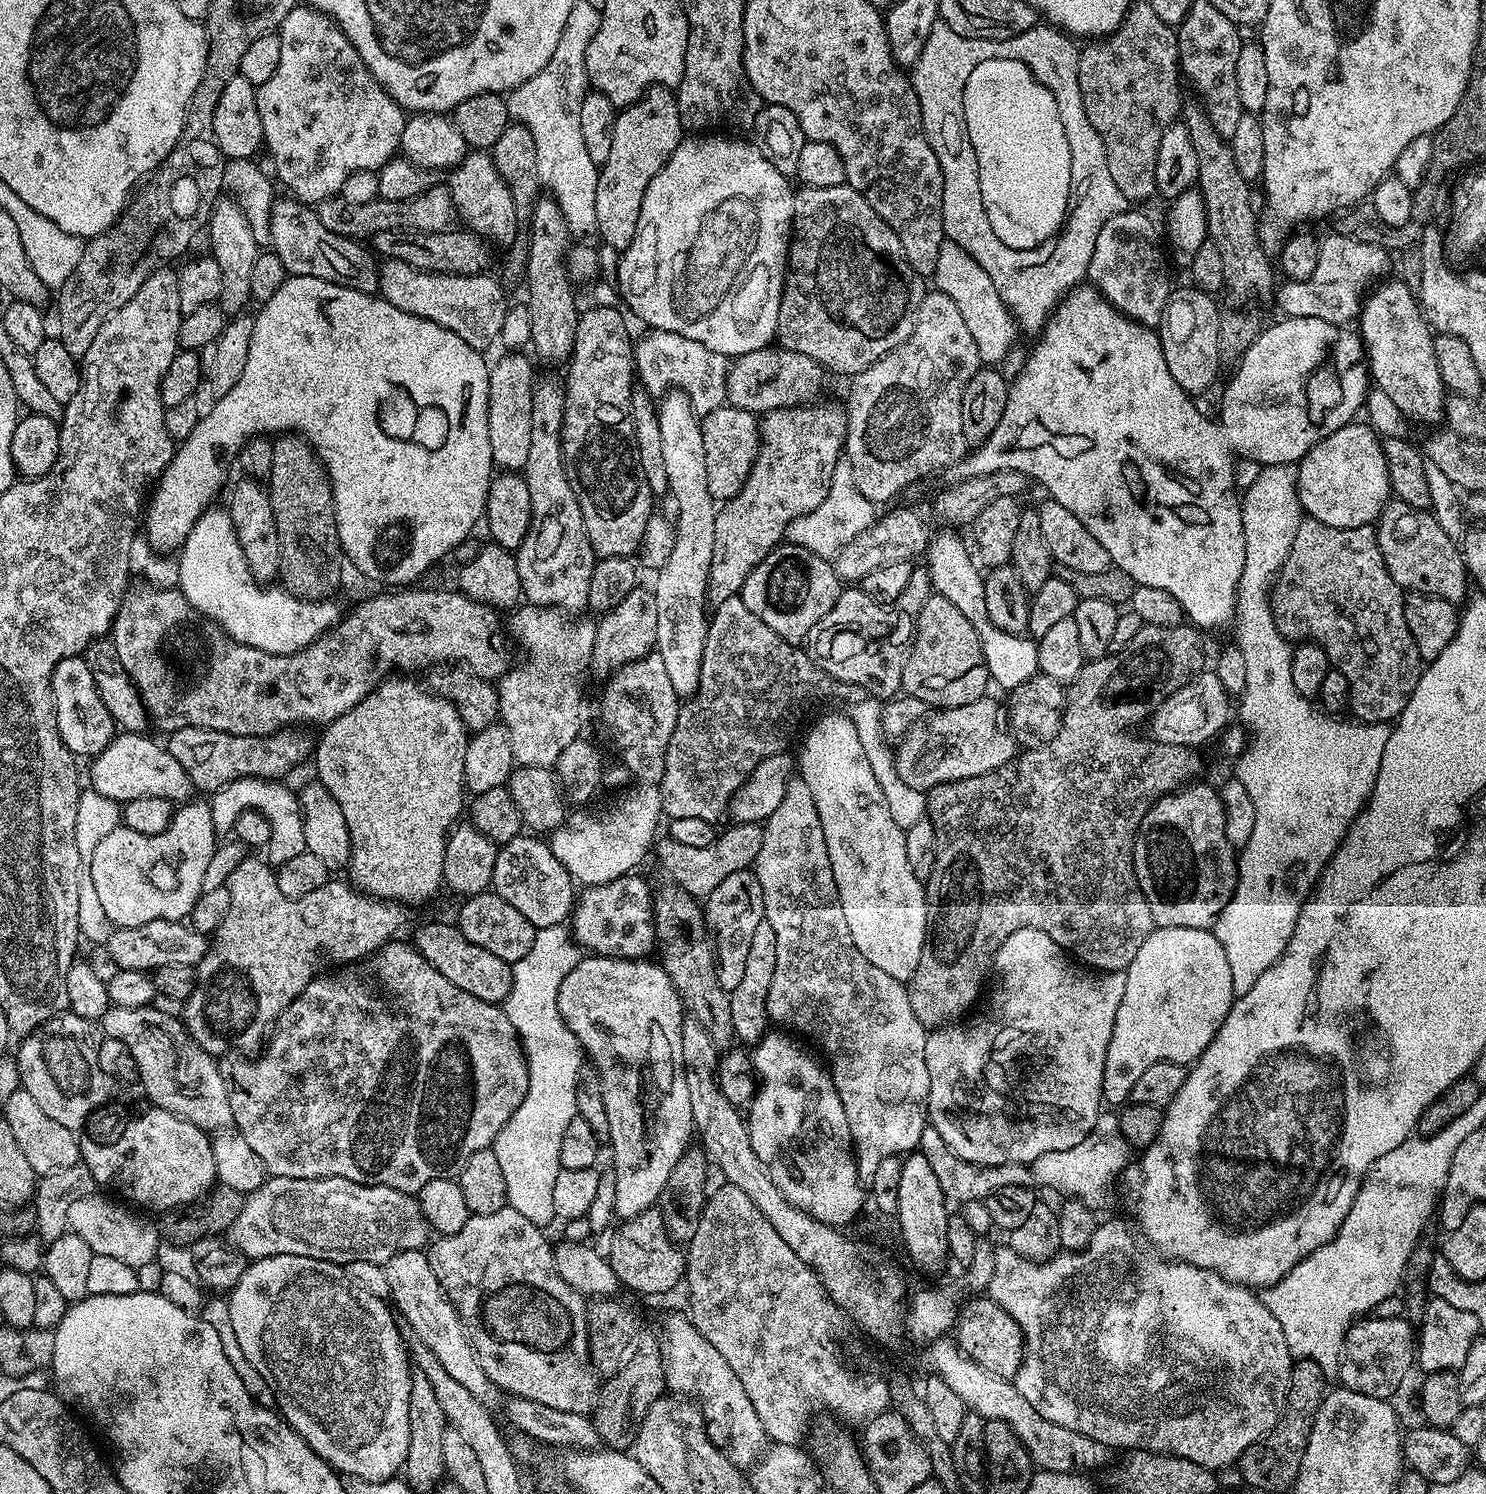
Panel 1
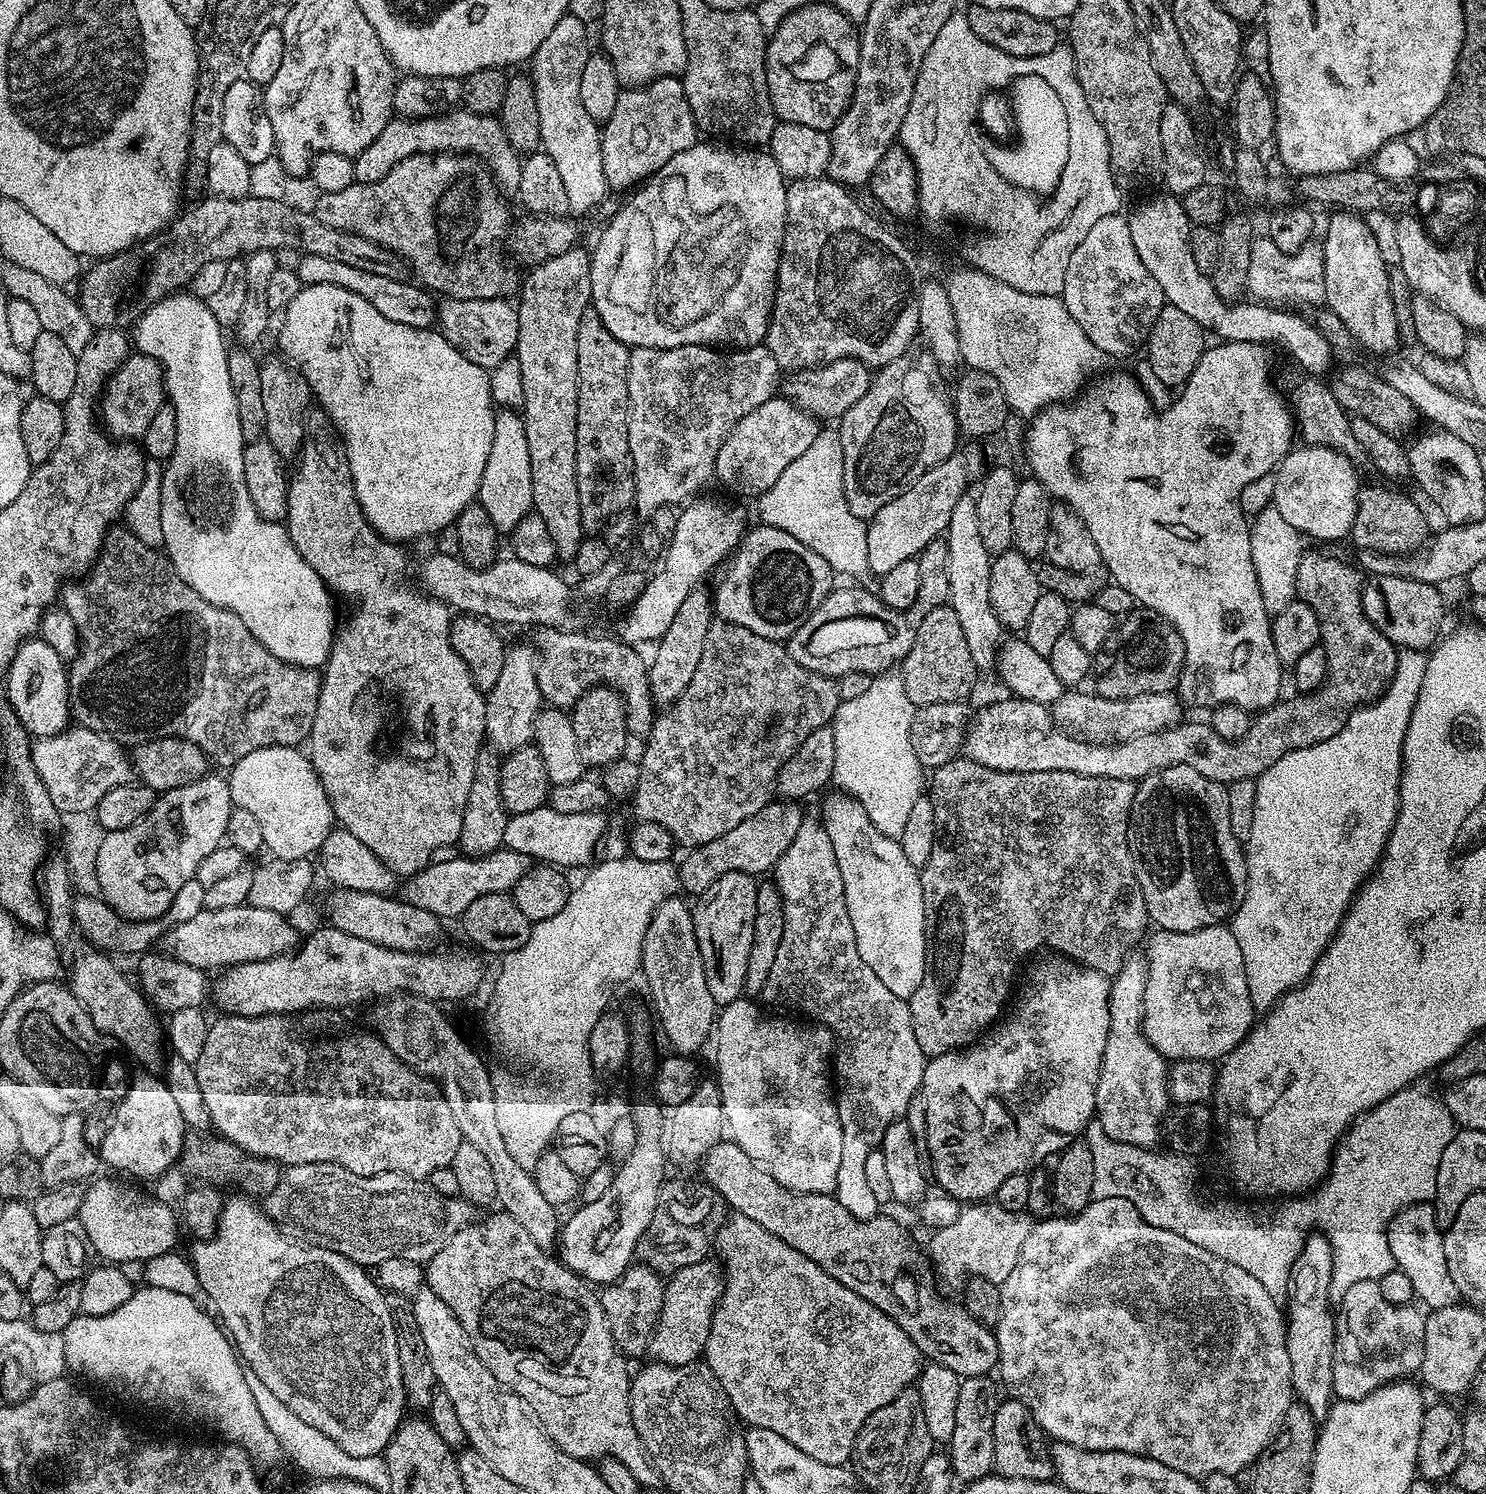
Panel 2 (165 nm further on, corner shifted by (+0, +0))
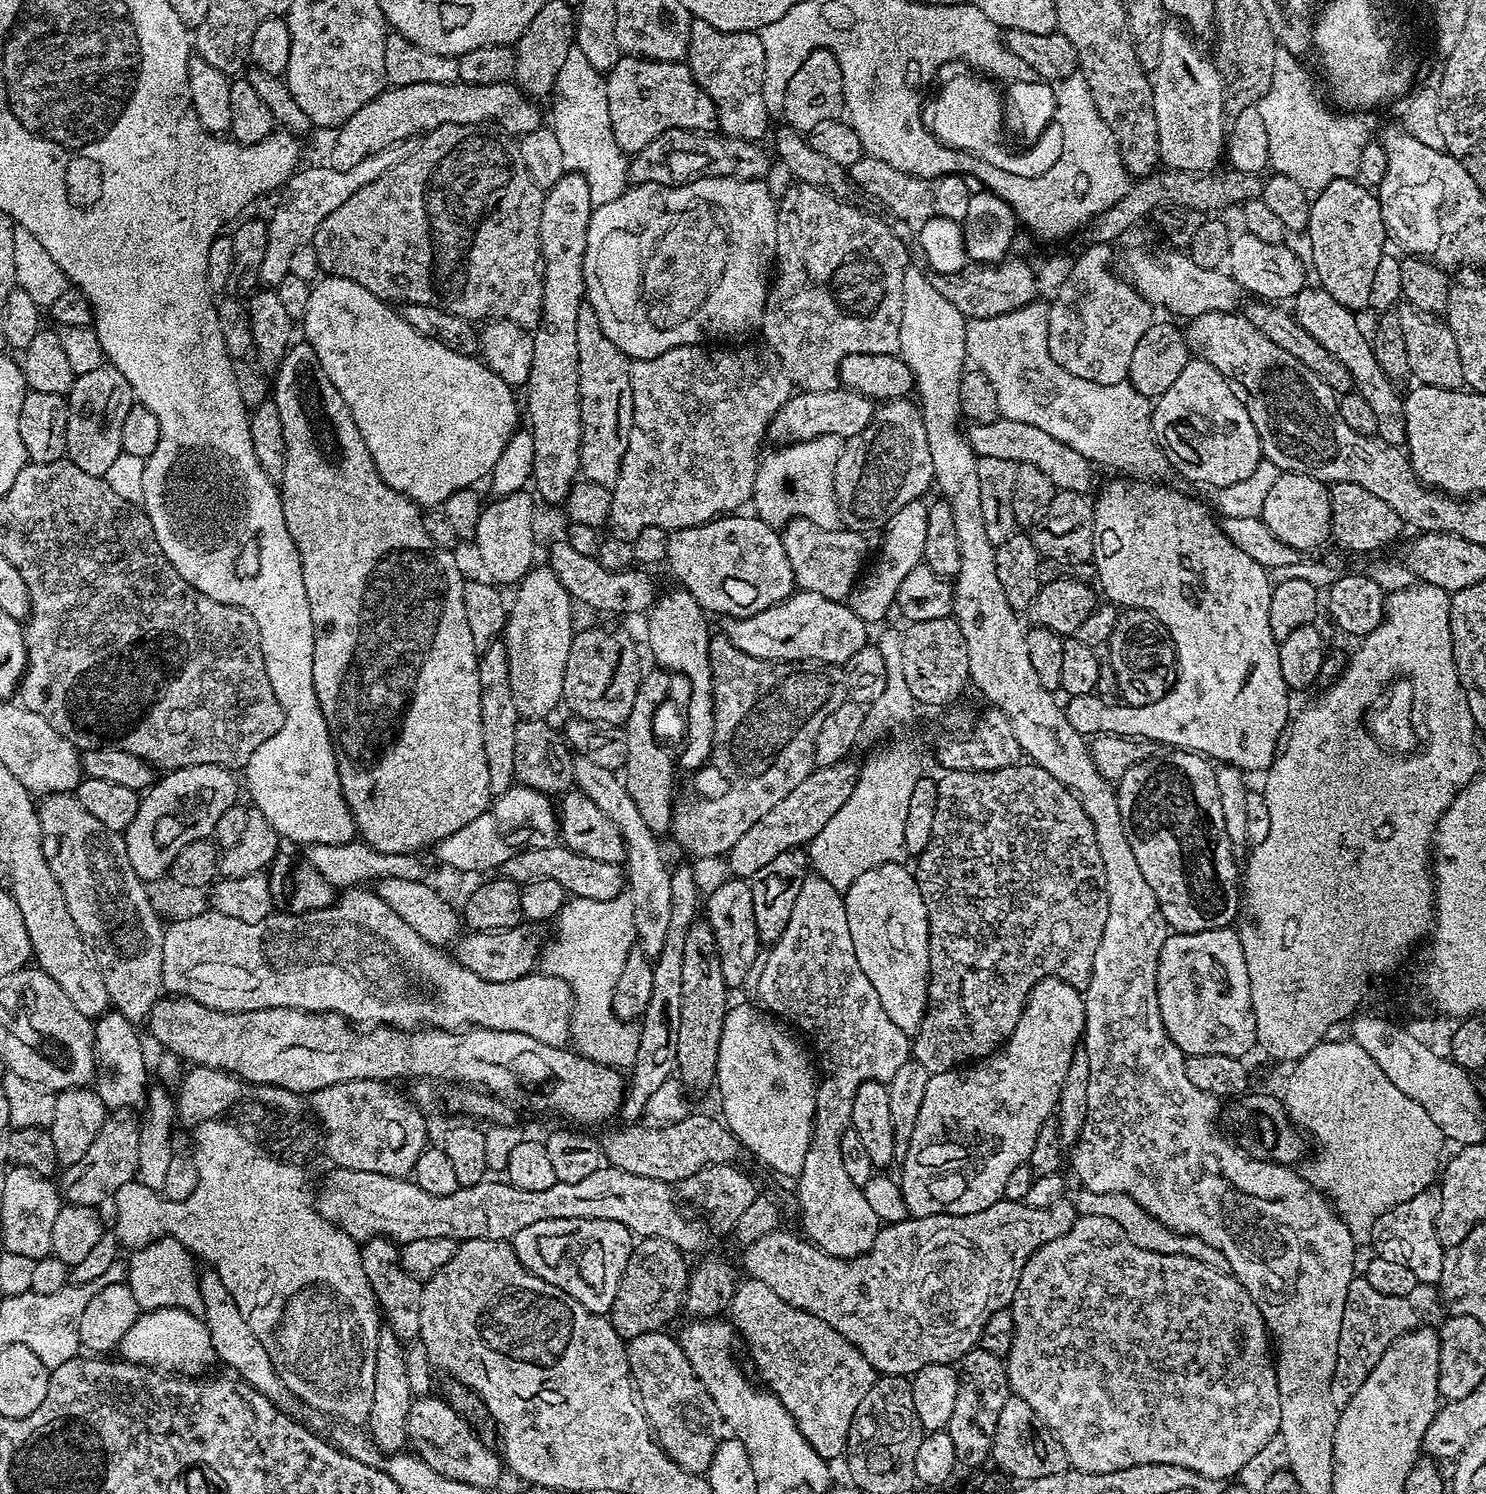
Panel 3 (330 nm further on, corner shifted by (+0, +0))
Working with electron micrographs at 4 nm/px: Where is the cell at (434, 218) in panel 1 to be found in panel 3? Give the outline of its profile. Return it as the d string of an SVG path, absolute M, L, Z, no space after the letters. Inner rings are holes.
M447 124L438 126L433 132L427 133L413 147L412 153L402 162L398 162L398 166L390 166L390 170L386 170L382 178L374 178L370 186L362 186L358 194L346 198L346 202L342 202L342 206L338 206L338 210L334 210L318 226L311 245L318 254L321 273L350 278L350 282L358 282L358 286L366 286L366 290L370 290L385 302L395 302L400 306L405 304L434 306L438 310L446 310L458 318L466 318L473 322L505 320L523 328L535 330L542 316L542 290L544 289L540 258L540 223L542 222L544 194L545 189L539 188L534 178L530 178L526 170L526 162L522 162L520 145L515 139L503 134L493 134L475 124Z

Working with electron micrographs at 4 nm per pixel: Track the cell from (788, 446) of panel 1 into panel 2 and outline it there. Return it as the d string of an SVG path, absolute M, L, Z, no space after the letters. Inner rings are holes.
M698 586L690 594L686 594L686 602L678 606L678 614L674 614L674 622L666 629L666 634L655 645L656 653L648 664L648 691L657 705L671 706L677 698L690 686L690 678L694 678L694 670L698 670L698 662L702 659L702 649L706 646L706 634L714 623L714 600L704 589Z

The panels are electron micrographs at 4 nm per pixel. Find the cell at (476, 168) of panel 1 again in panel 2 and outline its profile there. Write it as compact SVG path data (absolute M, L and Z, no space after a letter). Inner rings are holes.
M460 106L441 116L422 116L419 118L393 118L389 120L386 130L366 146L353 159L355 183L378 182L378 178L386 178L394 166L411 161L417 156L430 156L441 152L459 152L479 156L485 161L496 179L496 187L505 194L516 194L522 182L521 153L510 146L510 138L506 138L506 130L496 116L474 114L470 109Z

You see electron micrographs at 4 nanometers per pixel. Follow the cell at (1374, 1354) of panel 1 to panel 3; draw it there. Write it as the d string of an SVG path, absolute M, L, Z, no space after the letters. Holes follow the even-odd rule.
M1354 1278L1346 1294L1346 1310L1342 1310L1342 1334L1338 1334L1338 1362L1334 1362L1334 1382L1330 1382L1330 1395L1336 1408L1345 1408L1358 1394L1362 1382L1378 1366L1378 1358L1390 1350L1398 1338L1417 1327L1416 1308L1407 1296L1381 1294L1370 1282Z

